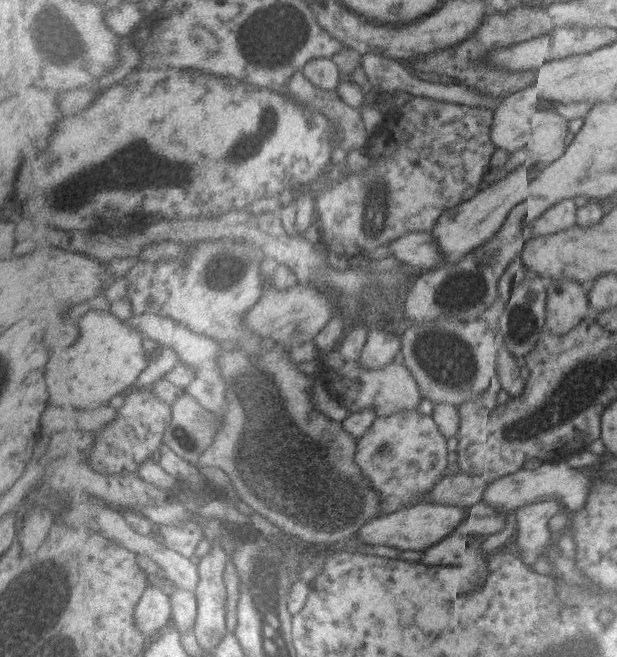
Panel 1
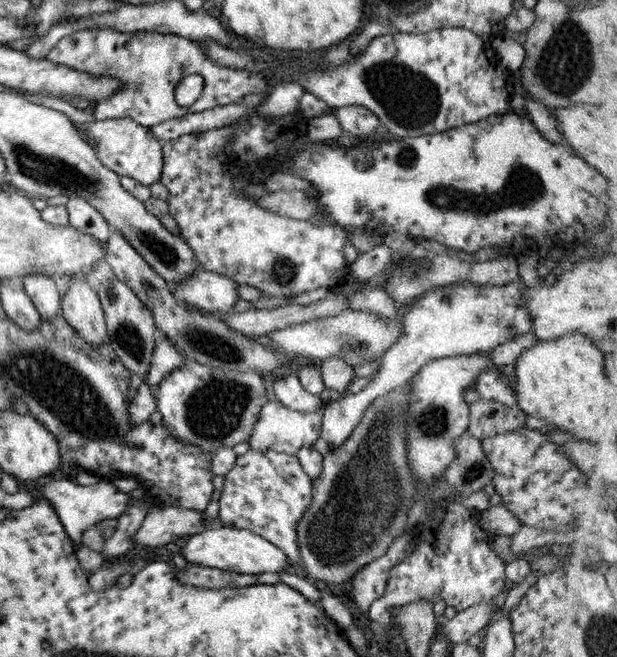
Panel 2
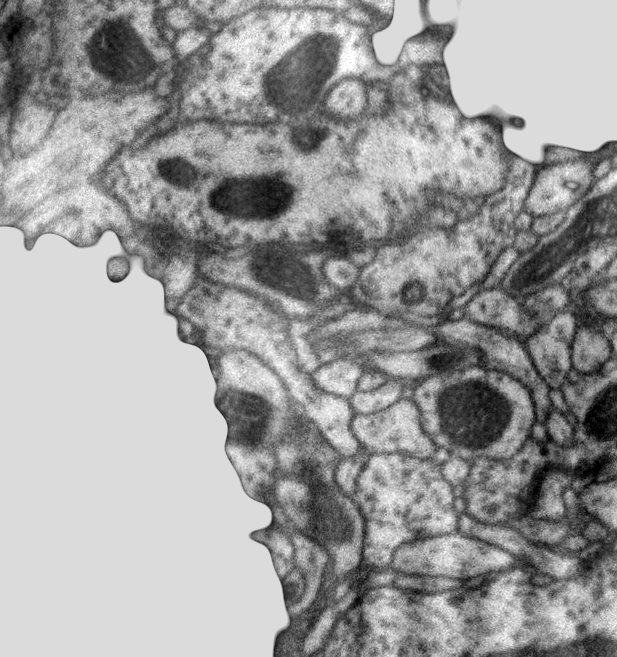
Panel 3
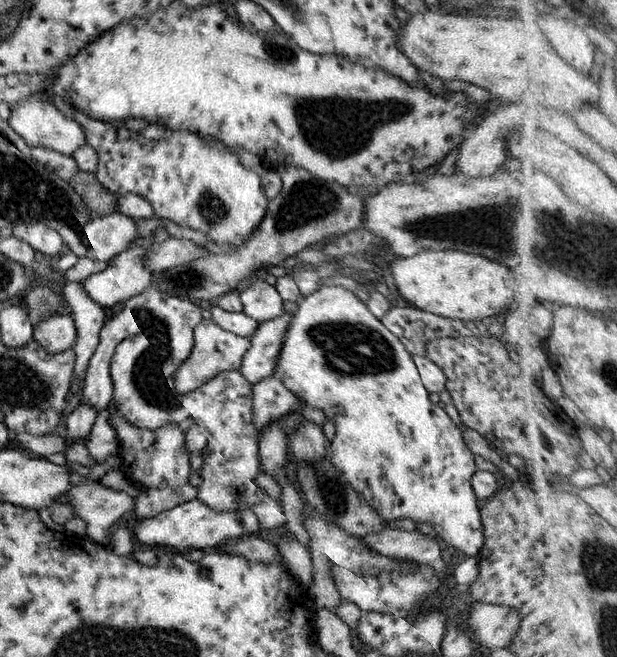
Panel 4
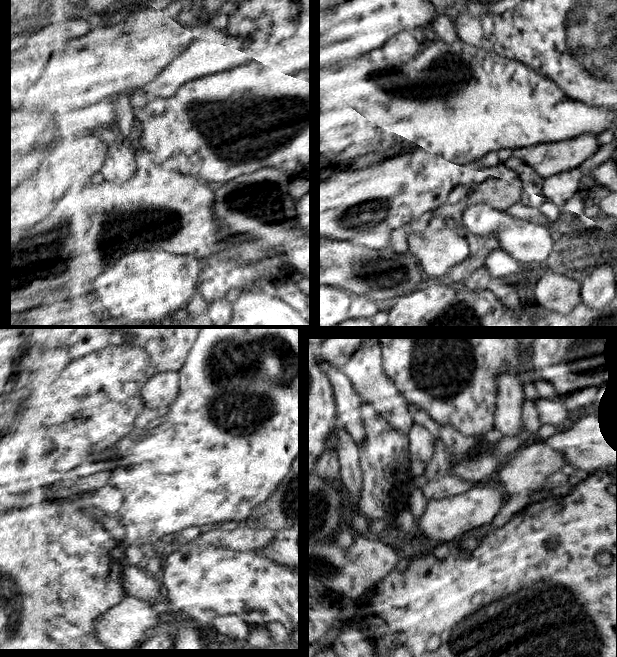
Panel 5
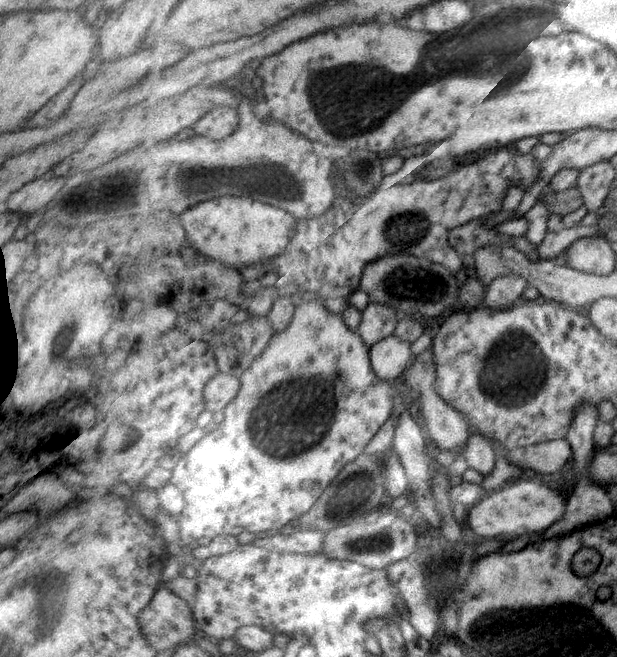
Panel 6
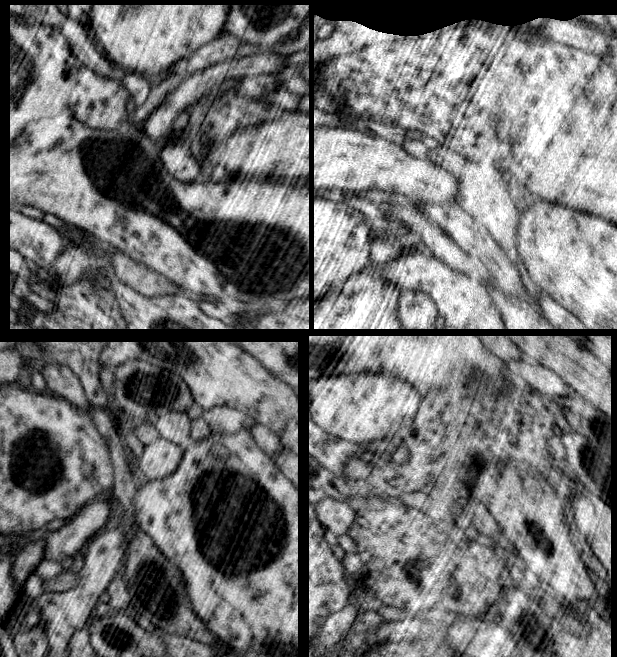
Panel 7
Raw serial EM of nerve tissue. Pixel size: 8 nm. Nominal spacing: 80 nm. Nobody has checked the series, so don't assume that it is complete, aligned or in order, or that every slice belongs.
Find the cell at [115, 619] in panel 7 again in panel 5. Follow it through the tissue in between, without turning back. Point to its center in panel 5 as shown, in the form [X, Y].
[327, 566]

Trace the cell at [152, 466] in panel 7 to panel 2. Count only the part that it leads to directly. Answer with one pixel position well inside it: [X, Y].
[287, 389]

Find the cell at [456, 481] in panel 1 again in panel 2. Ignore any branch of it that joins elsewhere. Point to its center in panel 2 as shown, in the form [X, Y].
[163, 526]

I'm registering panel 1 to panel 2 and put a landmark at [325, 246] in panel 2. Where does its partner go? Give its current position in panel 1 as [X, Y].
[336, 211]

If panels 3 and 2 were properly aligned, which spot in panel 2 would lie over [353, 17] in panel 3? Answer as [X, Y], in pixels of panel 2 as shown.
[352, 48]

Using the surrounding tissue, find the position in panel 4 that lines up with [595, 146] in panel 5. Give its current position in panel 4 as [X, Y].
[16, 127]

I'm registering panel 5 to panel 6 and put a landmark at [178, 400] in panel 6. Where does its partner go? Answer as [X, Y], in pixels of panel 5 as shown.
[110, 407]

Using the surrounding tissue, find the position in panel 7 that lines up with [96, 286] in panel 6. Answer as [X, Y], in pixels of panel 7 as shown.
[497, 475]

